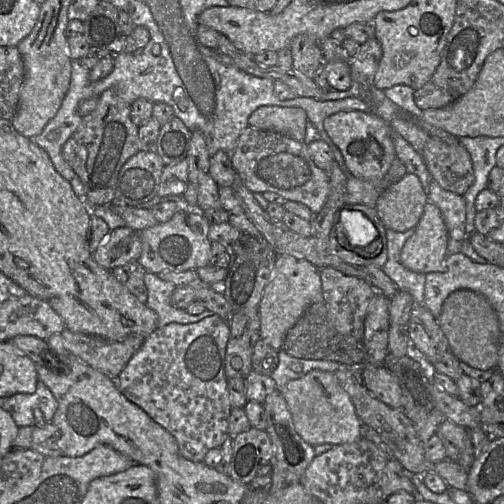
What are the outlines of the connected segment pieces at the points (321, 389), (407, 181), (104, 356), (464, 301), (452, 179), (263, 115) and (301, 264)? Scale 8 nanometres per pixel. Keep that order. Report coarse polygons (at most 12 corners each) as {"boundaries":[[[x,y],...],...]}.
{"boundaries":[[[312,370],[283,395],[310,445],[361,439],[333,372]],[[418,176],[383,189],[375,208],[387,229],[417,226],[427,202]],[[66,328],[66,349],[115,381],[145,339]],[[486,297],[445,299],[436,321],[459,361],[497,368],[503,334]],[[430,137],[421,154],[434,181],[464,195],[475,176],[467,149]],[[261,106],[248,125],[304,141],[302,108]],[[277,256],[258,308],[260,338],[287,332],[324,301],[320,269]]]}

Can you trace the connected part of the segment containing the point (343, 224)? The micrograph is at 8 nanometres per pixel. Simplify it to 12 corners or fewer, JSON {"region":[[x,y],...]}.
{"region":[[344,209],[337,238],[360,252],[378,236],[359,210]]}

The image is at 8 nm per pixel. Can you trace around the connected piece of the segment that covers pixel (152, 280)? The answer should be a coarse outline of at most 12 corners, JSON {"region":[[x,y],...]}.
{"region":[[146,271],[146,305],[157,314],[157,328],[192,324],[214,315],[173,307],[177,286]]}

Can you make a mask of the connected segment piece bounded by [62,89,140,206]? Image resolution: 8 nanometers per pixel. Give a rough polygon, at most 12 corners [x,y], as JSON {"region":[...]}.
{"region":[[98,98],[62,156],[89,206],[110,205],[140,151],[131,105]]}

